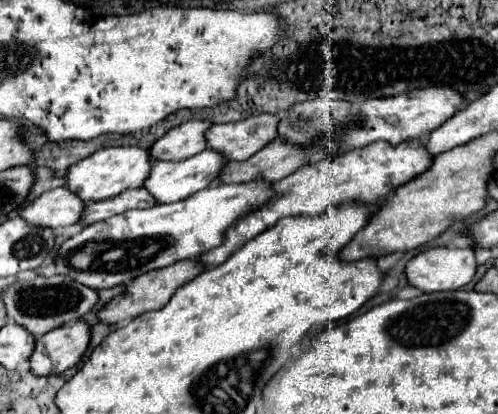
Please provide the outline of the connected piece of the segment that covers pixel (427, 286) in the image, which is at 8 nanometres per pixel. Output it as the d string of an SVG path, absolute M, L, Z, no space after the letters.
M446 246L430 248L408 260L404 272L410 286L422 292L458 290L476 274L474 250Z

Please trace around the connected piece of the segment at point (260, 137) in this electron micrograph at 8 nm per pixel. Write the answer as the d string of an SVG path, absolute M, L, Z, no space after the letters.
M260 114L232 124L212 124L206 130L208 148L226 156L228 162L242 162L256 154L276 136L276 116Z

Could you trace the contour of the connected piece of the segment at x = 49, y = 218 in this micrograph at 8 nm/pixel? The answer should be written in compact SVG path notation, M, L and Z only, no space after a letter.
M54 188L32 200L22 212L24 218L32 226L42 228L62 228L76 224L80 220L80 212L84 202L66 188Z

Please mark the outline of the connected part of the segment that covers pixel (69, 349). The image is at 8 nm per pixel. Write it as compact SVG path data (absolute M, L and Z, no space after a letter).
M78 320L70 326L60 326L40 338L30 356L30 372L34 376L56 376L72 368L84 354L90 342L90 328Z

